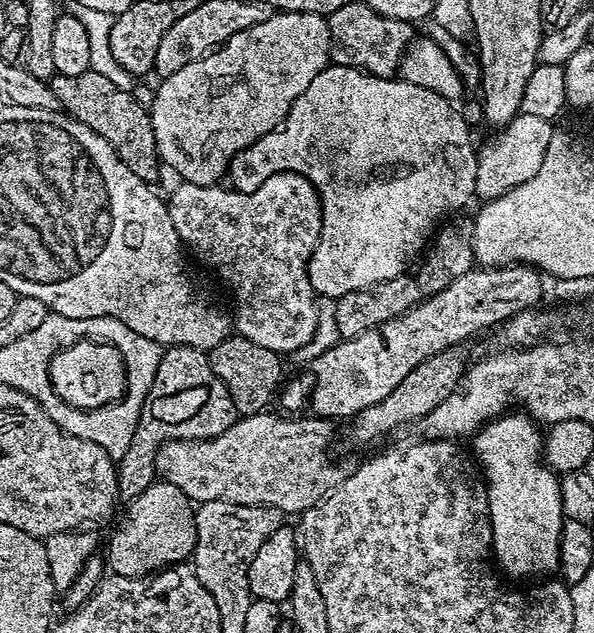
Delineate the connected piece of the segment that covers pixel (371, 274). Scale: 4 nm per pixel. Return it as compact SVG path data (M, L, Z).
M330 63L325 66L323 71L319 71L319 75L315 75L315 79L311 79L307 91L303 91L303 95L299 95L299 99L295 99L295 103L289 108L289 113L277 124L276 129L255 139L255 143L251 143L251 147L234 155L227 177L228 180L233 180L230 181L232 188L241 193L253 193L260 185L267 183L267 179L282 173L301 173L308 181L316 185L317 191L321 195L321 238L318 239L315 251L309 260L309 278L314 293L324 295L329 299L336 299L360 289L370 289L371 286L383 283L387 279L402 276L408 270L405 268L409 264L412 266L418 254L428 246L438 226L450 215L464 210L461 208L469 200L474 200L477 191L478 146L473 145L473 137L469 132L471 132L471 126L465 120L462 110L454 102L449 101L446 97L440 97L438 93L427 87L393 77L374 77L373 74L366 73L363 69L354 69L351 65Z

